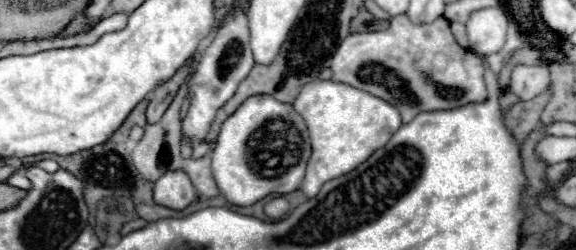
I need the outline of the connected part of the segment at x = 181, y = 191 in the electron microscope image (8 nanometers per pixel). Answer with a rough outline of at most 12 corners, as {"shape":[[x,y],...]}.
{"shape":[[163,174],[155,182],[155,202],[183,210],[197,198],[187,174]]}

